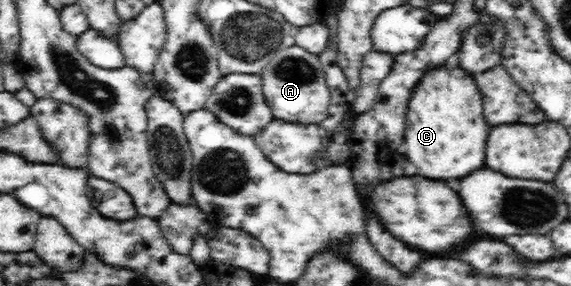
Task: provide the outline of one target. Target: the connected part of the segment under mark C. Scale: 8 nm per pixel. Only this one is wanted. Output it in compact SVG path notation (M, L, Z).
M443 65L439 73L425 73L411 91L405 113L405 143L401 153L429 179L461 179L485 165L485 143L489 125L483 117L479 89L469 73Z

